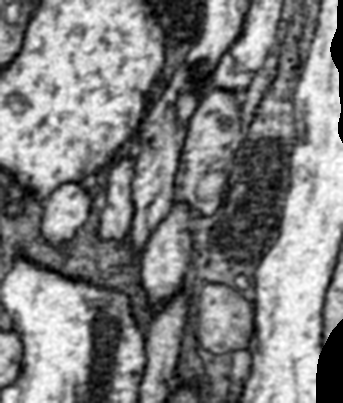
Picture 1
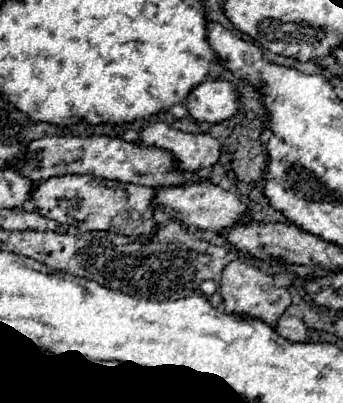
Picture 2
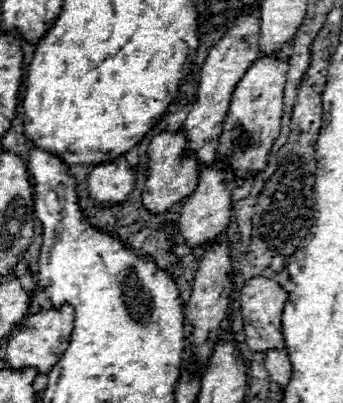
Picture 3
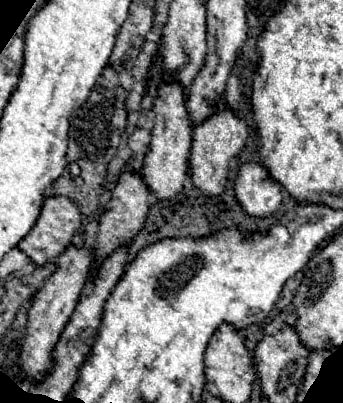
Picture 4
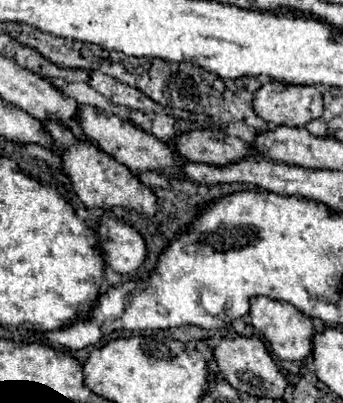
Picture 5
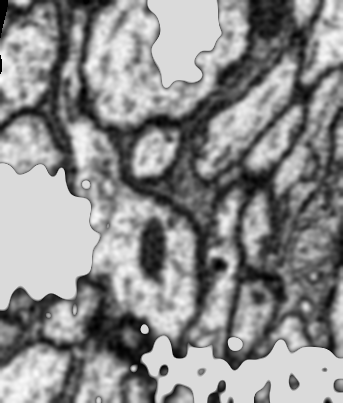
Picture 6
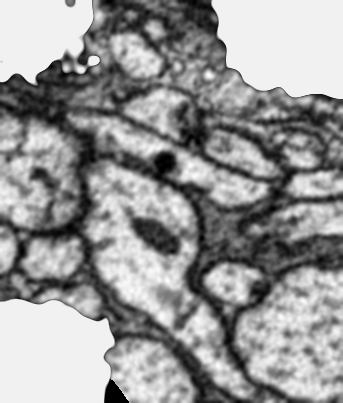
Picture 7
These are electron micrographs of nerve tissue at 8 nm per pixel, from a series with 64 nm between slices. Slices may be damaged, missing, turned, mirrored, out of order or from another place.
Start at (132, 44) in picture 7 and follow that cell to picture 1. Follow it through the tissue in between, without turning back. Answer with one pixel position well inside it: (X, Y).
(225, 318)

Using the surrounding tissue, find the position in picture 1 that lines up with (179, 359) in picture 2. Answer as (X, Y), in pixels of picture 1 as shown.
(317, 283)

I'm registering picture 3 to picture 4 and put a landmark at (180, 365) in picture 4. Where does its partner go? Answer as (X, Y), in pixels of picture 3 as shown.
(85, 358)

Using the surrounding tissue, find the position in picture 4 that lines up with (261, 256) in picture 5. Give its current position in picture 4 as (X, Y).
(186, 298)

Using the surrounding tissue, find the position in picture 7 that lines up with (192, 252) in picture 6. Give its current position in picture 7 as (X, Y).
(160, 191)

